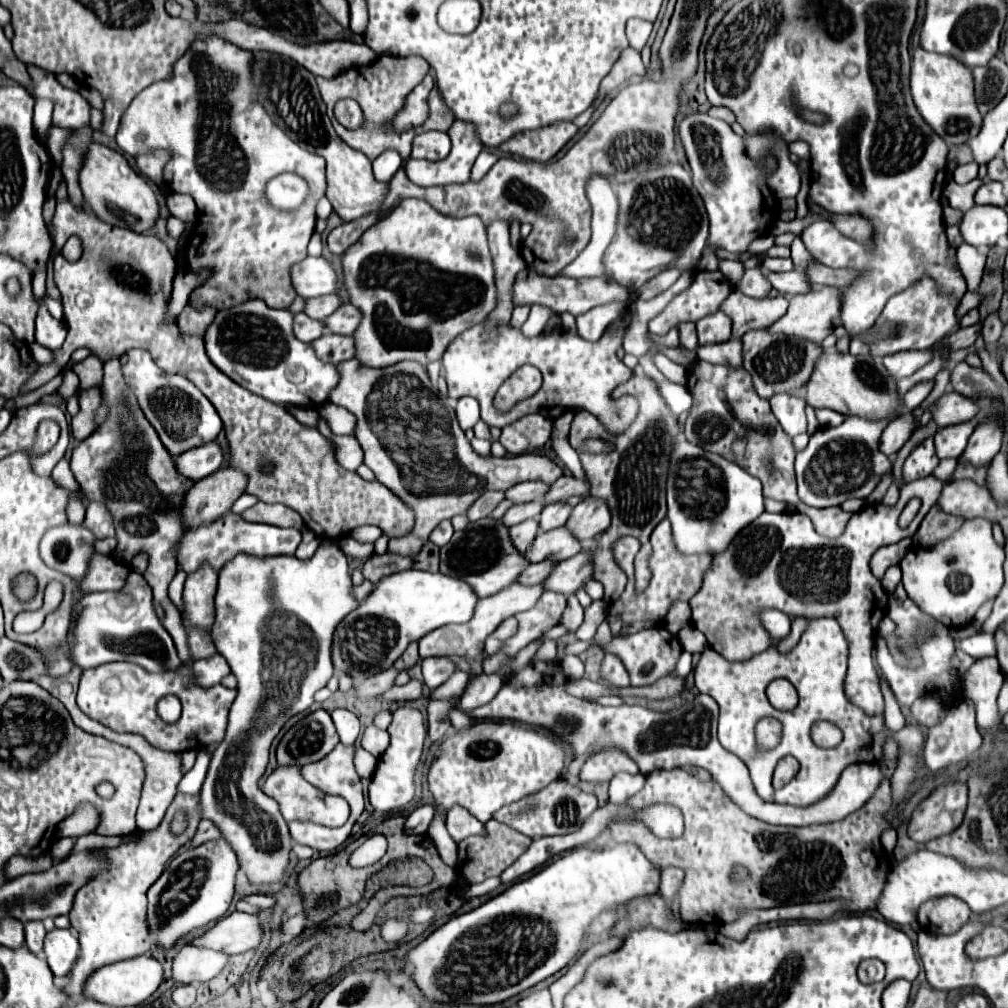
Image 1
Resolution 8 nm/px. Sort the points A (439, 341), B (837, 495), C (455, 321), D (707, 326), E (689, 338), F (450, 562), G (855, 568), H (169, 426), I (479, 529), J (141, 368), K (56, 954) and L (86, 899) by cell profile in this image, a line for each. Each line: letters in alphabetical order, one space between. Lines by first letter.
A C
B
D
E
F I
G
H J
K
L

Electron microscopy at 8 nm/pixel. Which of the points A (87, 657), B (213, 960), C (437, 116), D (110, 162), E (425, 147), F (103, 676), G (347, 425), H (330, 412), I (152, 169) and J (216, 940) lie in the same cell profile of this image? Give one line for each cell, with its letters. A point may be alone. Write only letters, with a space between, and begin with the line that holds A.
A
B
C
D
E
F
G H
I
J

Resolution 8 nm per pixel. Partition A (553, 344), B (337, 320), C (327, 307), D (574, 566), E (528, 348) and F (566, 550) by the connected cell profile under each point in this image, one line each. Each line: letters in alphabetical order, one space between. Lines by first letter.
A E
B
C
D
F

